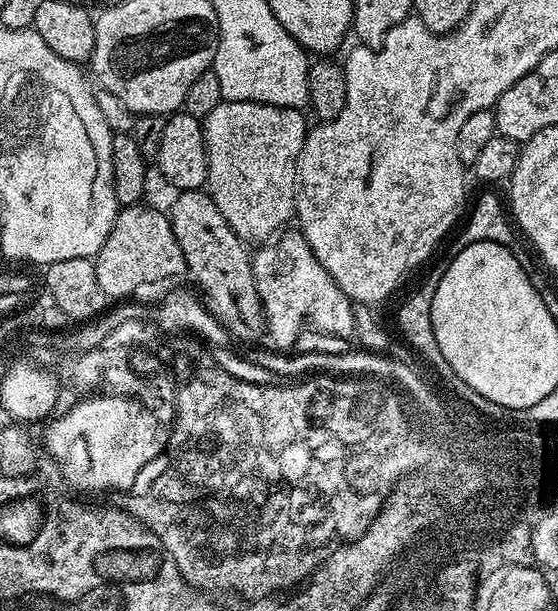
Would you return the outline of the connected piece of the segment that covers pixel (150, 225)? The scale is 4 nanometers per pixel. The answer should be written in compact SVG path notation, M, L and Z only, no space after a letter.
M147 203L125 205L115 217L109 231L109 239L93 259L97 271L97 283L108 299L127 297L142 285L163 281L166 277L179 277L187 273L185 255L173 235L170 216L159 209L150 209Z

